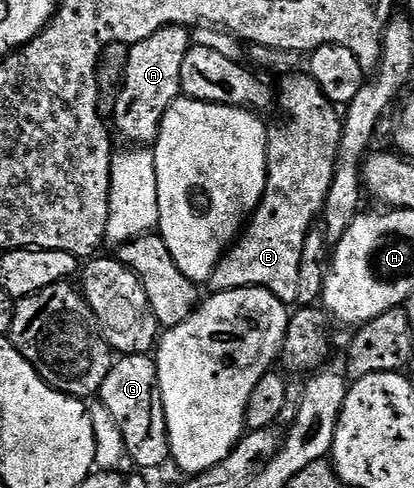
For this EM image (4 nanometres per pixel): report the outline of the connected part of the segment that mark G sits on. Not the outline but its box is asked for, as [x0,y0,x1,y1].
[100,354,171,472]

